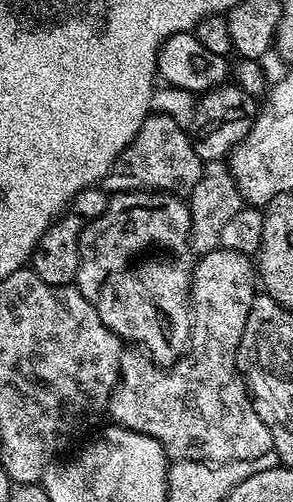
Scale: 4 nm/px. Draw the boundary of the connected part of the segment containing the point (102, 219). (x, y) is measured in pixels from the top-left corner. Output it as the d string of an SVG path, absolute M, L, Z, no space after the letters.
M145 190L143 192L117 192L109 195L108 205L103 214L96 220L87 221L83 232L80 233L80 261L78 262L78 274L74 281L75 287L79 288L86 298L86 302L90 302L90 306L94 306L94 310L98 310L98 318L102 318L104 325L113 334L119 336L121 341L128 343L129 340L132 343L129 345L143 350L152 363L161 366L171 366L184 355L194 331L194 312L190 307L190 293L194 279L194 253L190 243L191 231L192 219L188 213L187 203L179 195Z

